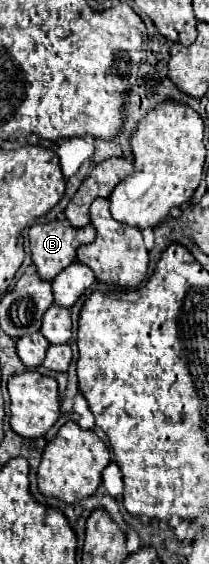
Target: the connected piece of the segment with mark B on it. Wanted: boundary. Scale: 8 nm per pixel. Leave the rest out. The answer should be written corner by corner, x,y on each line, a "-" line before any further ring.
51,220
29,228
29,246
33,264
43,280
53,280
65,266
77,258
77,248
95,238
93,224
73,228
67,220

